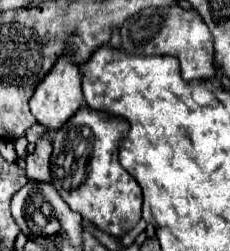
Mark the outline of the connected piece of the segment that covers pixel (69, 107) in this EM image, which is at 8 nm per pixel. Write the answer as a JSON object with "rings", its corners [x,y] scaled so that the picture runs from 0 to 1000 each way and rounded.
{"rings":[[[274,223],[248,239],[257,255],[230,263],[230,279],[187,311],[187,327],[161,343],[126,430],[135,454],[152,462],[152,478],[196,502],[204,518],[239,526],[257,518],[343,430],[361,430],[361,367],[352,367],[352,287],[343,263],[309,247],[309,231]]]}

